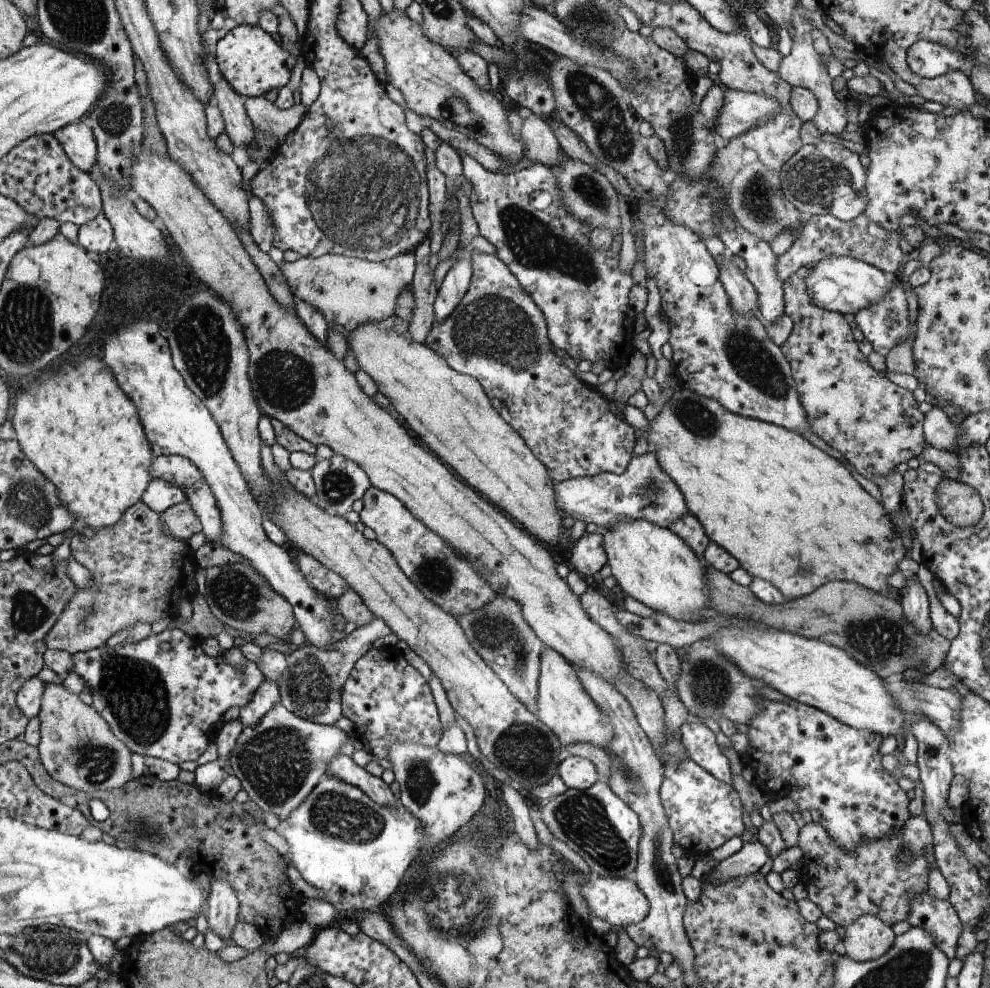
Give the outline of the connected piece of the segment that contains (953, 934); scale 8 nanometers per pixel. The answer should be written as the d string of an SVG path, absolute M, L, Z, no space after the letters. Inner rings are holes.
M927 890L923 891L913 898L907 919L912 926L925 928L933 936L934 943L950 960L956 958L964 924L948 899L931 898Z

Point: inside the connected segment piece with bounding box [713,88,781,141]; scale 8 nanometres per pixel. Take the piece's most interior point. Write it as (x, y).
(740, 111)

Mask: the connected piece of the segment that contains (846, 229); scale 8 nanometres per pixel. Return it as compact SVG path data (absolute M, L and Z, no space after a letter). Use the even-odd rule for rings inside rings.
M829 214L811 215L792 246L784 254L777 256L775 269L778 278L786 280L801 266L818 264L831 256L846 256L867 262L884 272L899 274L906 260L914 255L912 252L904 252L904 248L900 246L901 238L899 232L887 231L878 223L870 222L865 216L858 215L856 220L842 221Z

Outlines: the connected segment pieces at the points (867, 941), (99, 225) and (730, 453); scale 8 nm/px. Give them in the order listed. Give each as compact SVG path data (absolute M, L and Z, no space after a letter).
M862 915L845 929L846 956L860 962L880 958L897 937L891 925L874 915Z
M100 212L94 219L85 225L79 226L77 240L79 244L87 251L97 252L99 255L106 252L112 244L115 232L112 232L111 222L108 222L107 216Z
M682 388L680 392L675 392L672 398L665 401L657 417L649 422L647 442L656 453L664 472L667 472L668 476L671 476L672 480L682 489L683 495L686 497L687 509L702 523L708 538L735 556L739 560L740 567L747 570L751 577L767 580L788 600L809 595L816 588L820 588L832 580L852 580L852 582L858 582L877 594L896 593L890 590L886 580L890 574L894 574L898 570L898 564L906 556L906 550L889 514L882 504L854 479L854 476L843 463L812 445L800 433L777 424L740 416L725 409L718 401L700 396L690 389Z

